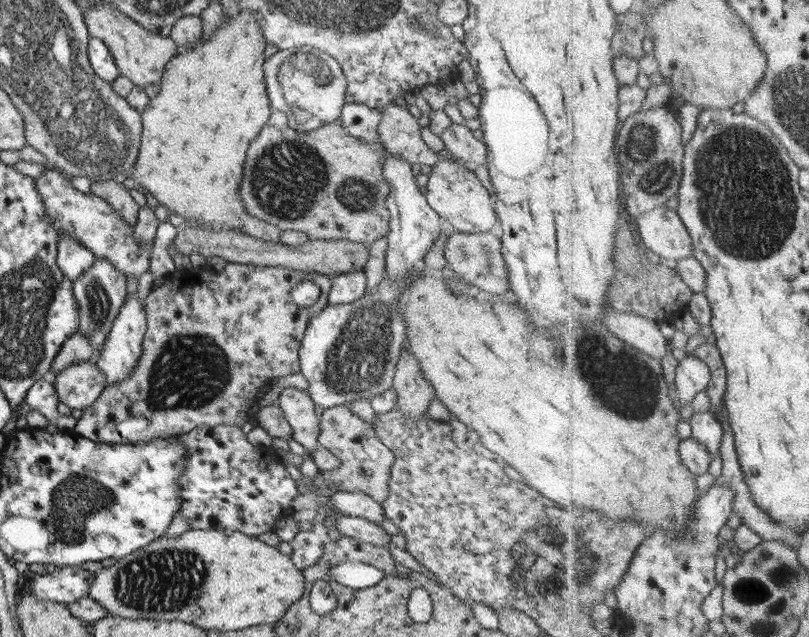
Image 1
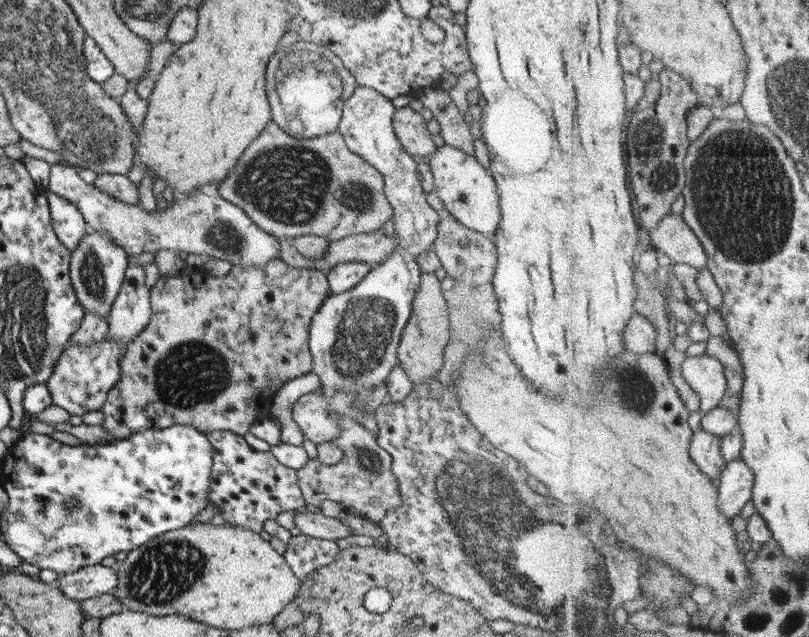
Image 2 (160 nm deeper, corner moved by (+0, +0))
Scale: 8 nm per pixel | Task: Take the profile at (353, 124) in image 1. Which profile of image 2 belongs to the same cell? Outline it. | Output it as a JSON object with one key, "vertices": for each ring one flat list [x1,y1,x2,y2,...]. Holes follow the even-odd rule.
{"vertices":[[356,86,342,106,342,115,337,131,342,136,345,146,360,156,367,164,379,171,383,181,383,194,392,208,394,232,398,238,396,249,379,264,371,267,370,271,352,288,339,294,329,294,312,316,307,334,308,349,311,355,311,370,321,382,321,387,333,394,359,394,373,391,376,386,386,384,387,375,397,364,396,348,404,324,408,321,411,303,420,281,420,270,415,262,421,251,427,251,436,238,436,228,439,216,433,208,427,205,420,183,417,181,416,163,407,154,392,127,394,113,391,101,381,96,369,87]]}

